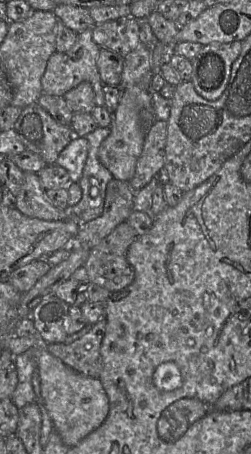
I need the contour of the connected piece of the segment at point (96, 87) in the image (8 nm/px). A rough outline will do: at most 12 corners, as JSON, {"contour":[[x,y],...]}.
{"contour":[[92,29],[77,33],[67,53],[55,51],[42,76],[43,94],[62,97],[88,82],[104,106]]}

